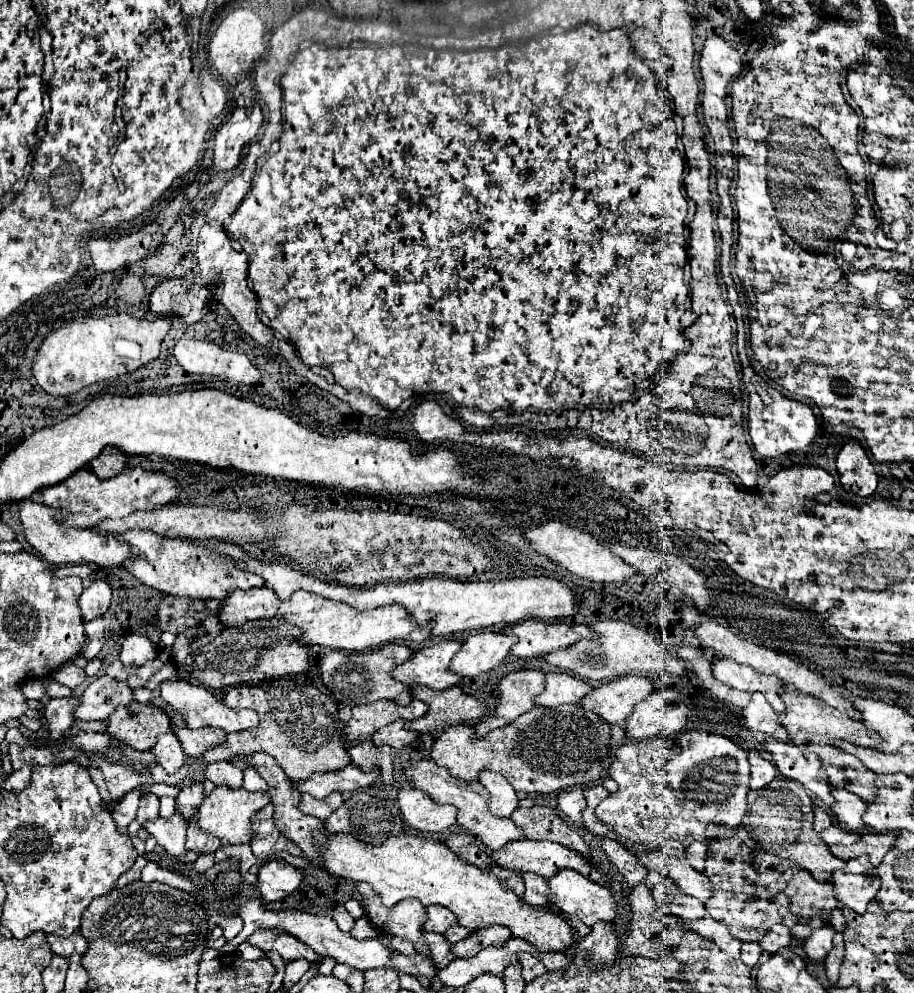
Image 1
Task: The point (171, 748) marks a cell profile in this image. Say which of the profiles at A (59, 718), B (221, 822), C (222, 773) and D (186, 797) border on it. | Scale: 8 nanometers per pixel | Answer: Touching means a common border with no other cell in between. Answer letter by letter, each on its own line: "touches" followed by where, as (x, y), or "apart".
A: apart
B: apart
C: apart
D: apart

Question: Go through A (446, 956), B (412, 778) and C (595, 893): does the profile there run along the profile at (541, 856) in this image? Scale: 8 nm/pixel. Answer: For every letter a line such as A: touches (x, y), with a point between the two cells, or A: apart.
A: apart
B: touches (503, 845)
C: touches (580, 873)

